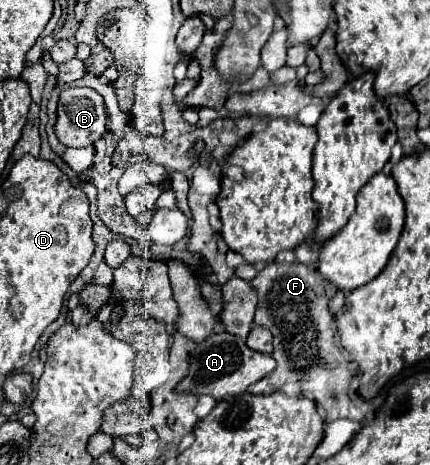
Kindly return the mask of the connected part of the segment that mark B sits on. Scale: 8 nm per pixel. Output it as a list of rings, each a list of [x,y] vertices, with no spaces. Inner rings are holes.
[[[70,87],[60,93],[56,137],[66,147],[86,147],[106,133],[102,97],[90,87]]]

